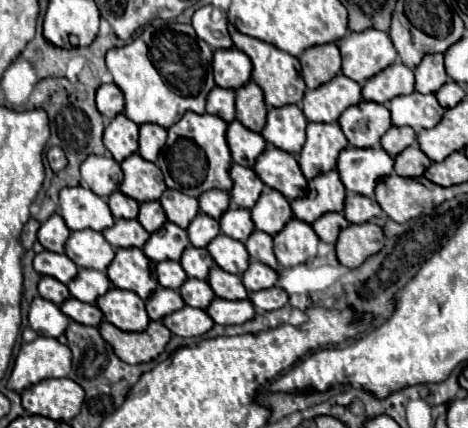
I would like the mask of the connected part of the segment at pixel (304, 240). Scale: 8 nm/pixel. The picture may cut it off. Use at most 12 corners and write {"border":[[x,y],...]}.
{"border":[[304,221],[274,235],[282,267],[316,257],[320,237]]}

